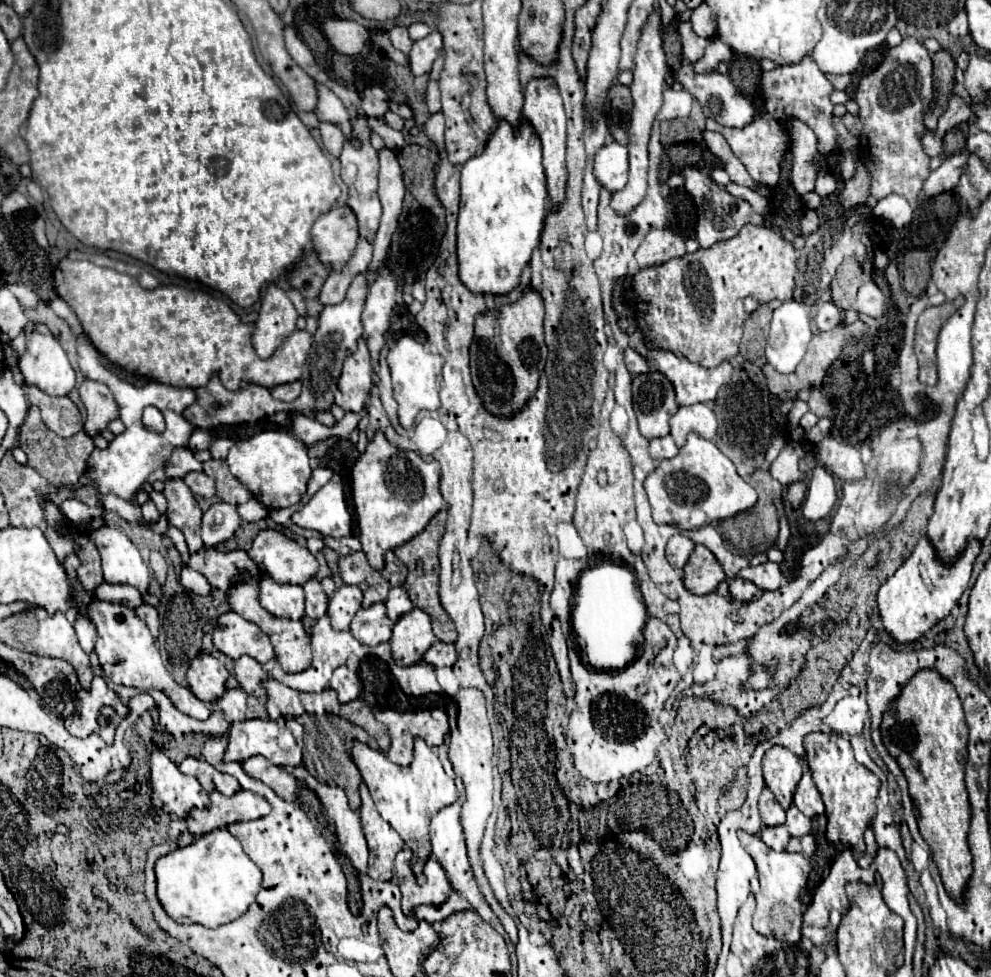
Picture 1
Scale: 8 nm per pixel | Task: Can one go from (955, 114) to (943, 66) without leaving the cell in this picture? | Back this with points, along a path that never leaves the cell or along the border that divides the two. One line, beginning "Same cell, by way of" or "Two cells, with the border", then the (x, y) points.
Two cells, with the border (935, 134), (938, 119), (942, 116), (942, 113), (946, 111), (950, 97), (952, 96), (953, 92)

